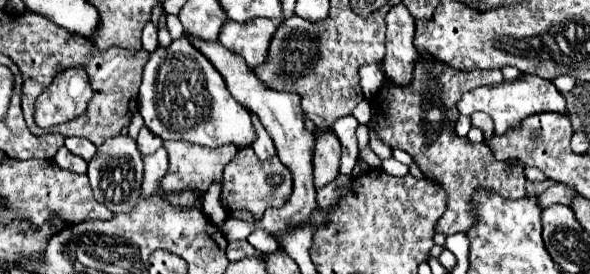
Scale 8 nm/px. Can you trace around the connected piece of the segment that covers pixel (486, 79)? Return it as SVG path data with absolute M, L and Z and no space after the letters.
M423 55L415 65L413 81L409 83L409 87L397 87L385 81L383 89L379 91L375 113L377 117L381 113L383 119L377 121L377 135L389 147L407 151L415 159L421 173L427 179L443 185L443 189L449 193L447 211L435 225L437 233L463 233L465 229L469 229L469 225L473 225L473 221L469 221L469 197L473 195L473 189L483 187L499 193L505 199L525 197L523 167L501 163L493 157L493 153L489 153L489 147L485 143L471 143L467 137L457 137L453 133L455 121L459 117L457 101L461 99L461 95L479 85L501 81L503 73L499 69L455 71L447 65L441 65L439 61L433 61L433 57Z

